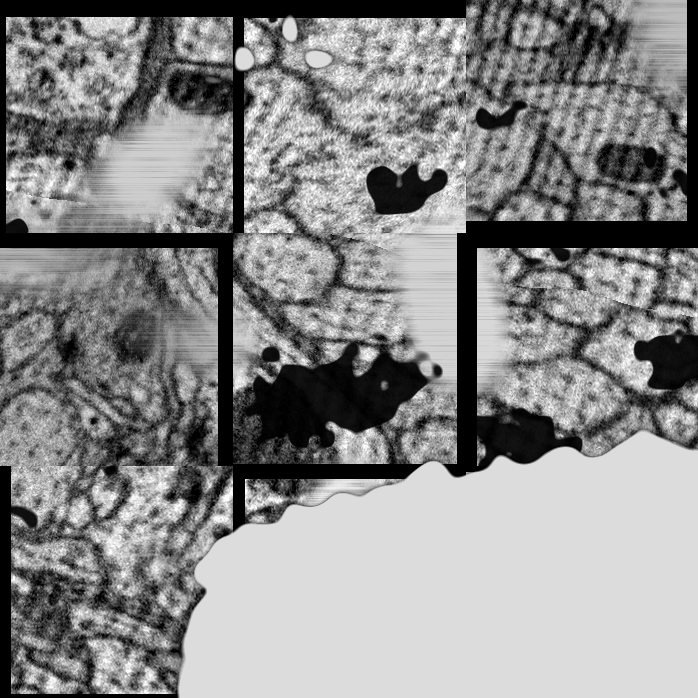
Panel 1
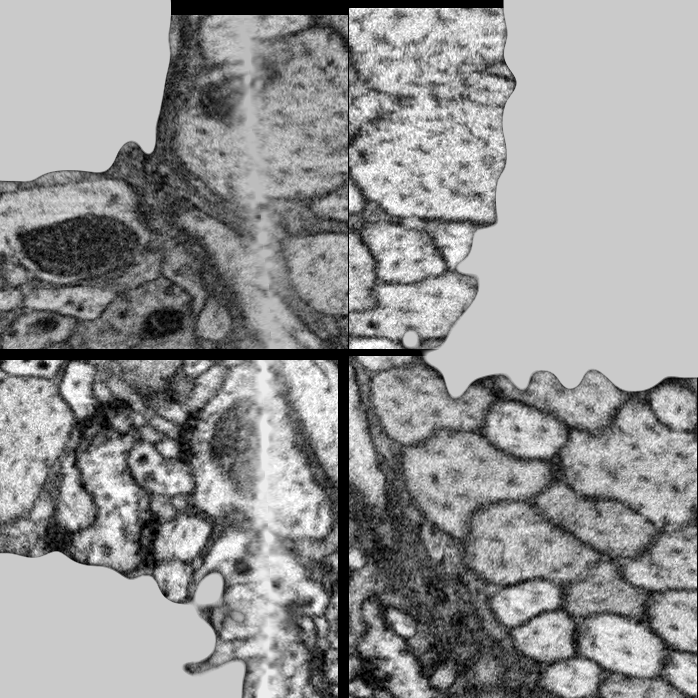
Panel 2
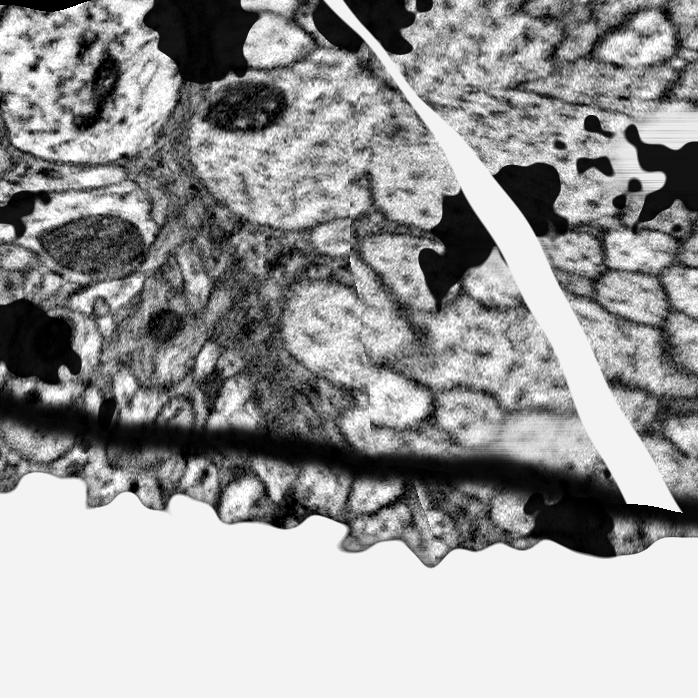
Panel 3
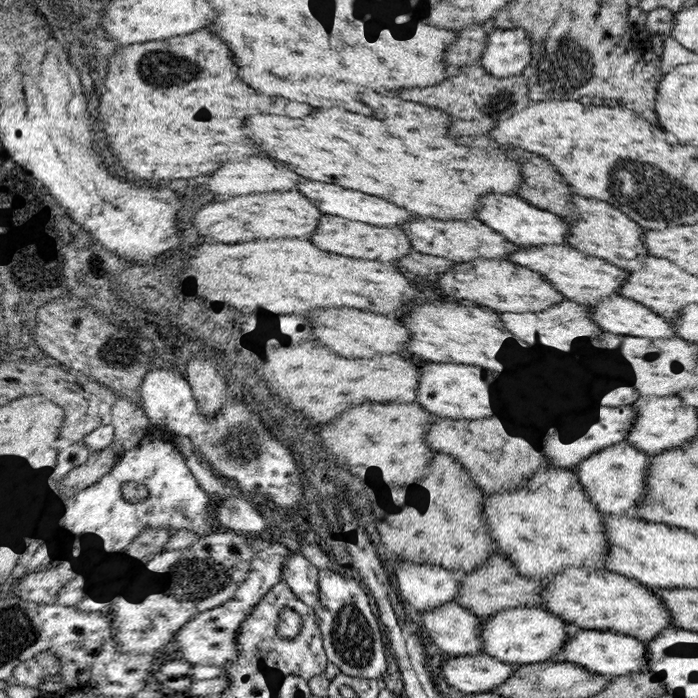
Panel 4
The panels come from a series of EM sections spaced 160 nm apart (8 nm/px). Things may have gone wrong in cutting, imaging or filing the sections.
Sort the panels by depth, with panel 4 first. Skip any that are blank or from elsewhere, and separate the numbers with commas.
4, 1, 2, 3

